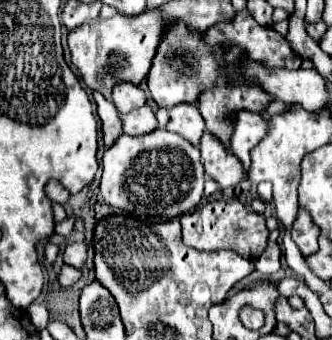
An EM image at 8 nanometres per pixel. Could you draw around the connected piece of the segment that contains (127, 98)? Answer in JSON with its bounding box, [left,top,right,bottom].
[113,82,147,114]

